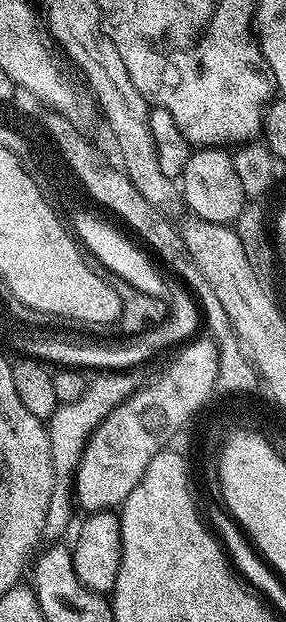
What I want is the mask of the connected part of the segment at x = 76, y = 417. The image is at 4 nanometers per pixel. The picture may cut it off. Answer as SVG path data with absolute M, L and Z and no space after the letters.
M102 372L91 377L86 384L84 396L72 400L72 404L61 404L55 414L48 419L50 447L52 448L52 468L54 469L54 487L52 500L48 500L45 537L58 540L70 526L70 517L76 511L74 496L74 471L82 463L82 450L92 436L92 432L128 396L132 396L140 385L140 379L134 372Z

